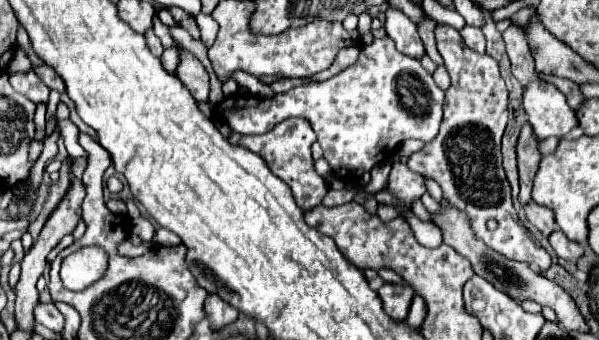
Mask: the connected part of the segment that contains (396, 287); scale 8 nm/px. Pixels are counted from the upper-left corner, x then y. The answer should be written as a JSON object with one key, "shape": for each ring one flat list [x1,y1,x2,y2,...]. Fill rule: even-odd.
{"shape":[[383,284,379,288,379,296,383,302,385,314,389,314,389,318,393,318,397,322,405,322,411,300,415,296,413,288,405,286,405,284]]}

